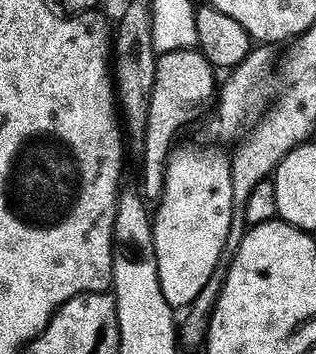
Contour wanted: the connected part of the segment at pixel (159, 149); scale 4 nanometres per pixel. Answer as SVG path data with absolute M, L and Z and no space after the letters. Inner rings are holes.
M197 47L181 48L179 52L164 52L159 55L156 62L156 82L152 82L148 122L144 133L146 145L142 148L142 185L140 185L140 191L147 201L157 202L162 199L164 178L166 177L166 159L171 154L172 145L175 143L174 135L177 134L178 128L184 127L189 120L196 119L209 104L211 107L216 96L214 75L216 75L214 65L208 62L206 55Z

